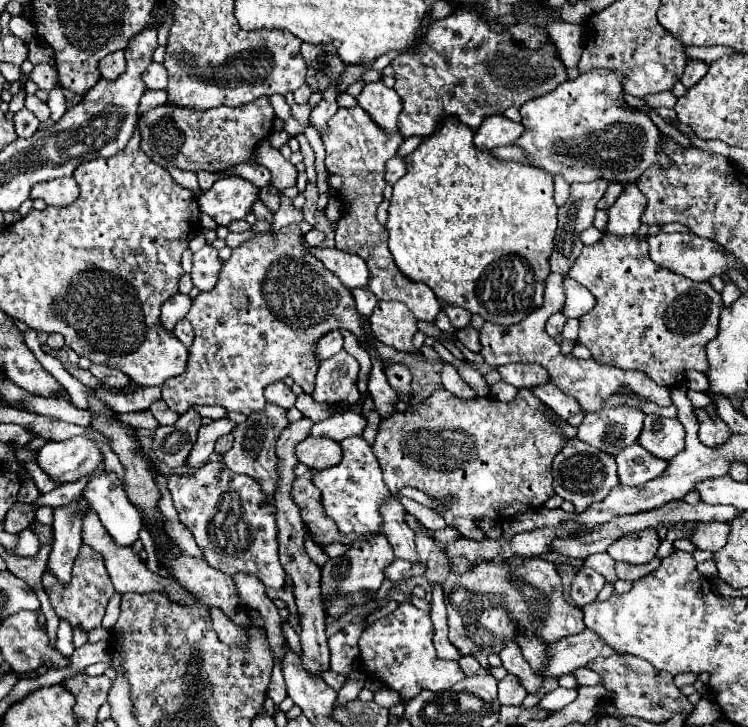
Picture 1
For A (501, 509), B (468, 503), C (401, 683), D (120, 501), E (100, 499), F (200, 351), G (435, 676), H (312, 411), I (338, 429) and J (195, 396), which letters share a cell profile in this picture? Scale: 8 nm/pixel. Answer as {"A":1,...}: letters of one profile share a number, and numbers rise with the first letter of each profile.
{"A":1,"B":1,"C":2,"D":3,"E":3,"F":4,"G":2,"H":5,"I":6,"J":4}

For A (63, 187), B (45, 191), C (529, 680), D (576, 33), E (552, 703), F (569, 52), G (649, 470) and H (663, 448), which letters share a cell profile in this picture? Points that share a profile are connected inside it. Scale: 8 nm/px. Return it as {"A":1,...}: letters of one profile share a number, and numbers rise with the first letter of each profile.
{"A":1,"B":1,"C":2,"D":3,"E":4,"F":3,"G":5,"H":6}

